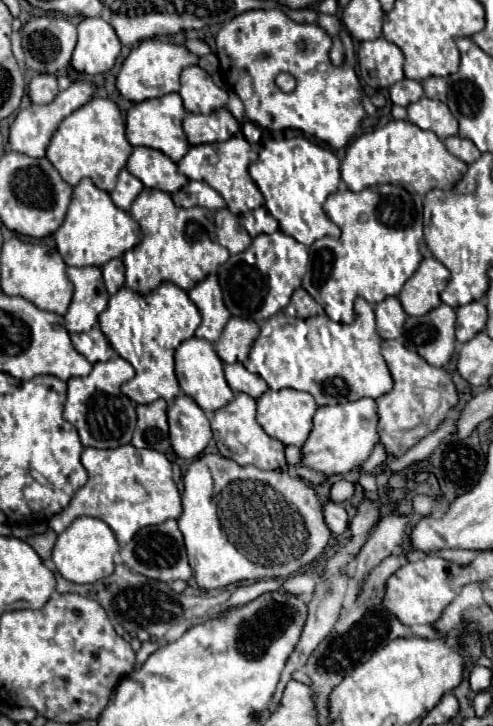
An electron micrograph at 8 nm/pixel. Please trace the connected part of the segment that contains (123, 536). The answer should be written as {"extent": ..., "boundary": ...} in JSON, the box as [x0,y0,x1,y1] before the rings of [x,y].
{"extent":[48,445,182,547],"boundary":[[[122,445],[118,449],[86,447],[82,465],[88,471],[86,485],[76,491],[72,501],[62,509],[62,515],[56,513],[56,517],[48,521],[56,533],[62,533],[76,517],[88,515],[108,523],[118,543],[124,547],[142,527],[180,517],[182,499],[172,481],[172,465],[166,455],[156,449],[136,449],[132,445]]]}

